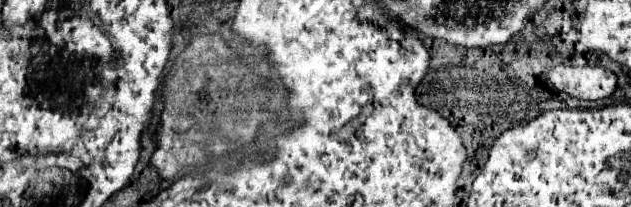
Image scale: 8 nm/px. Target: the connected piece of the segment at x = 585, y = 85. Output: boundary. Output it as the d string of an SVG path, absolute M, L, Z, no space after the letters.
M559 65L549 71L549 81L557 91L585 101L599 101L615 93L615 73L601 67L569 67Z

